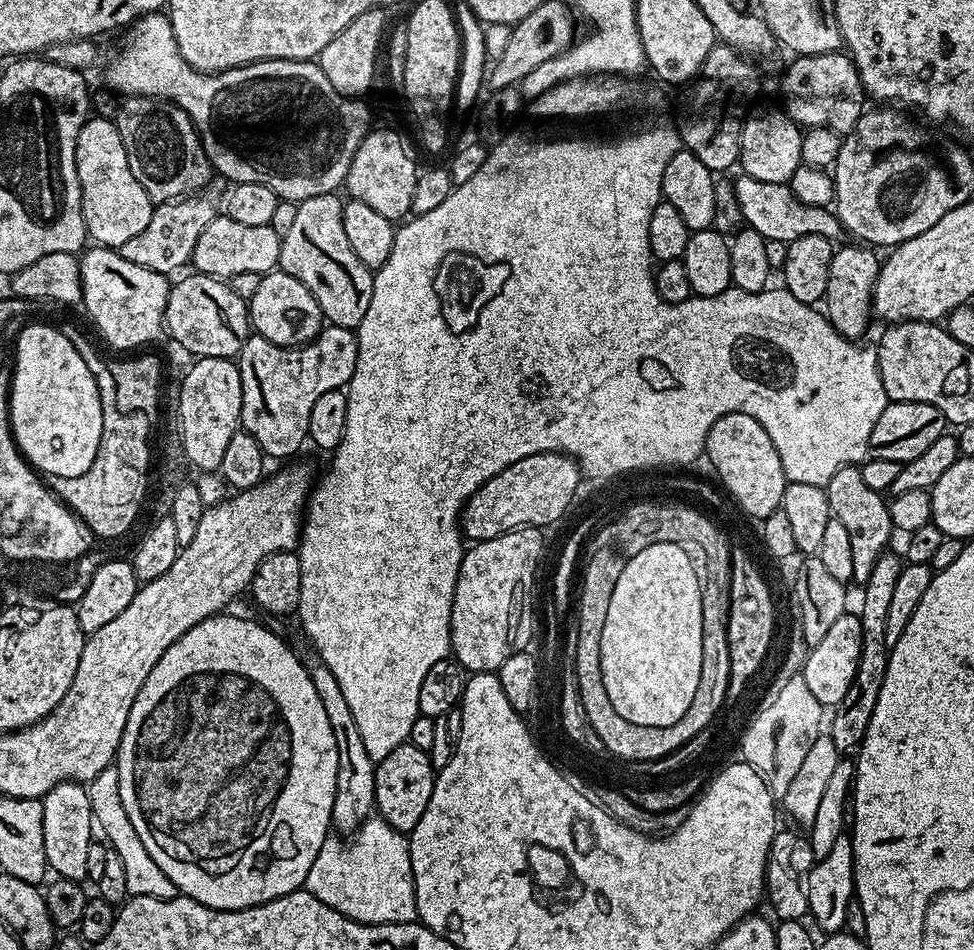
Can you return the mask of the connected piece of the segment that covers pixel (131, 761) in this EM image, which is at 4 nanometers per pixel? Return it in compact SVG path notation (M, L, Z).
M228 615L211 616L198 622L198 626L182 634L182 638L158 658L146 682L142 682L134 706L130 706L126 730L114 763L118 770L122 806L126 806L126 814L130 814L130 822L134 830L138 830L138 838L142 838L142 846L150 850L150 858L158 862L162 874L170 878L177 893L211 908L233 912L265 904L304 888L310 866L314 866L314 858L318 858L318 850L322 850L322 842L328 839L332 828L334 782L338 782L338 746L334 742L334 730L330 730L330 718L326 718L326 710L322 707L322 698L318 698L318 690L314 690L307 668L296 657L290 644L256 620Z

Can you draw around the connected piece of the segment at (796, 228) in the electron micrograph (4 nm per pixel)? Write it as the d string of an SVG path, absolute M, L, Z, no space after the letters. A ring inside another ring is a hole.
M743 174L737 176L734 183L743 223L749 228L758 230L758 234L762 234L765 240L778 238L791 244L803 236L825 236L827 240L839 241L842 229L835 211L798 202L788 184L758 182L758 178L750 178Z

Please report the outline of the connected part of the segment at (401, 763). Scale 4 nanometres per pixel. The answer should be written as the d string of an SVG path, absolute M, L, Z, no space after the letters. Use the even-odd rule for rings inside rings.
M411 742L398 746L391 754L386 754L376 765L376 781L374 794L376 795L375 811L394 830L410 834L414 826L418 826L418 818L422 818L426 806L430 803L430 794L434 790L434 782L438 775L437 769L432 766L431 755Z

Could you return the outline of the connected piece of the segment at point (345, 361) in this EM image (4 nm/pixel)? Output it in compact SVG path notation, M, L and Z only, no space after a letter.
M328 324L309 344L298 348L278 346L252 334L242 346L238 365L242 382L239 427L254 434L265 457L280 460L292 456L308 440L310 410L326 390L341 390L350 382L358 362L356 333L350 328Z

